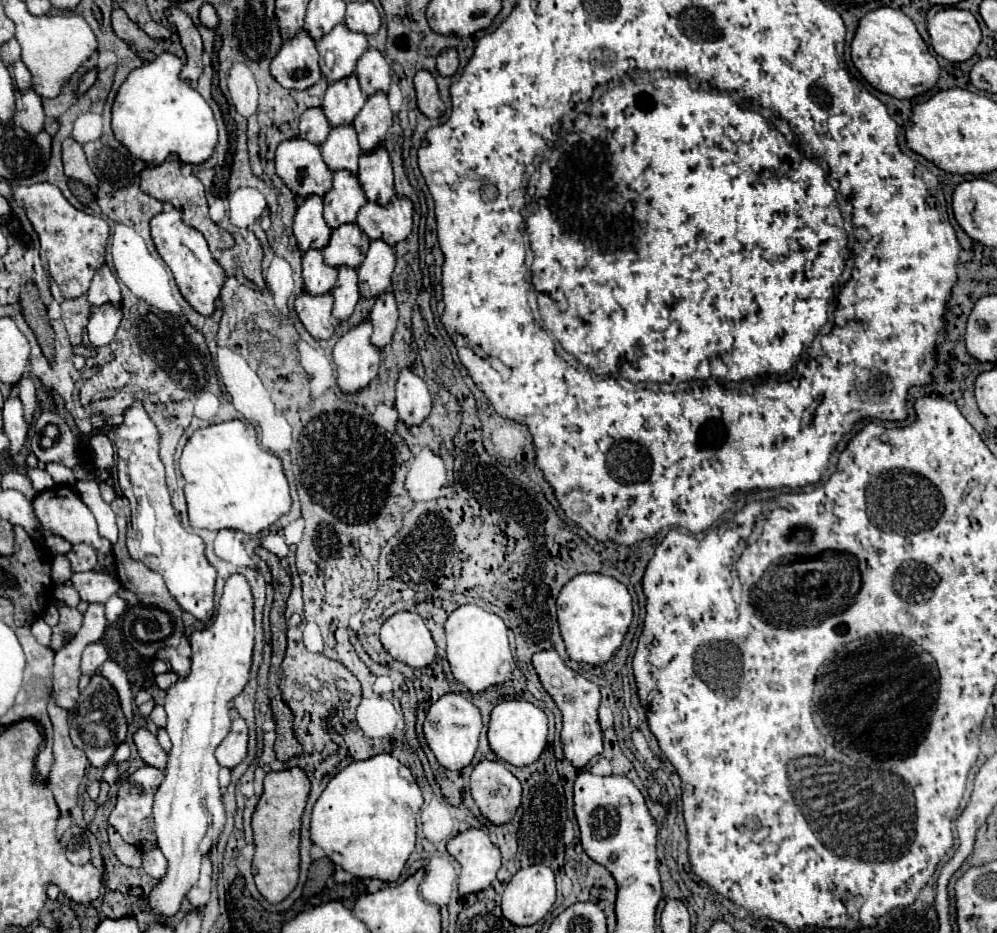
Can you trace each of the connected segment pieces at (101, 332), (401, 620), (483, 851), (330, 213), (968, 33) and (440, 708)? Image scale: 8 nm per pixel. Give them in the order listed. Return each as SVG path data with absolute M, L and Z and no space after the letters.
M103 304L101 308L95 308L85 332L85 342L95 348L109 344L121 324L121 318L123 310L117 304Z
M397 612L381 626L381 644L395 658L413 668L425 668L435 658L435 642L417 612Z
M469 828L447 842L447 852L461 864L459 892L475 894L485 890L501 866L499 848L483 830Z
M337 170L333 174L333 186L323 196L323 200L325 200L323 216L331 228L355 222L359 208L367 202L361 182L349 170Z
M945 8L927 20L933 50L949 62L969 60L981 42L981 30L975 16L967 10Z
M445 694L441 696L427 712L425 718L425 740L433 754L437 756L437 762L447 770L463 770L475 756L475 750L479 746L479 734L481 734L483 722L481 712L477 706L473 706L465 696L461 694Z

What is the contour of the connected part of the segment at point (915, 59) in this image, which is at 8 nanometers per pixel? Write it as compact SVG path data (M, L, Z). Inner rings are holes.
M889 6L871 10L859 20L851 42L851 60L875 90L899 100L927 92L939 78L939 64L935 56L931 56L911 18ZM875 48L879 48L879 56L875 56Z

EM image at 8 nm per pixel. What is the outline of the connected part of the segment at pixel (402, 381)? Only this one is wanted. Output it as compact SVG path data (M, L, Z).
M403 368L399 374L395 408L399 412L399 420L407 426L421 424L431 412L431 394L427 384L411 368Z

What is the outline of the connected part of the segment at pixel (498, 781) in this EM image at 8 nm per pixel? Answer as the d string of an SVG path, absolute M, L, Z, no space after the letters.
M481 760L471 774L471 796L485 818L493 824L507 824L521 806L521 782L507 770L505 762Z

